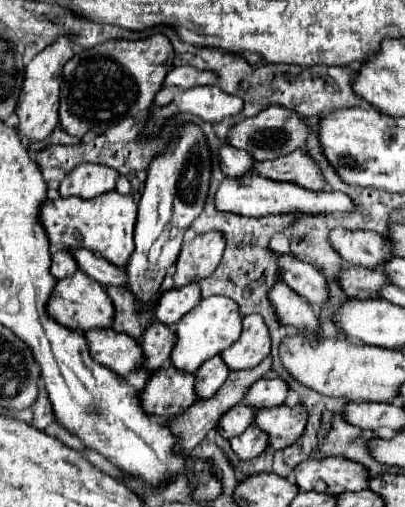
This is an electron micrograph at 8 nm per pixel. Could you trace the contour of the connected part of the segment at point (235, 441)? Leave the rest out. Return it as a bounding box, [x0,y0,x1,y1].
[231,425,269,459]

